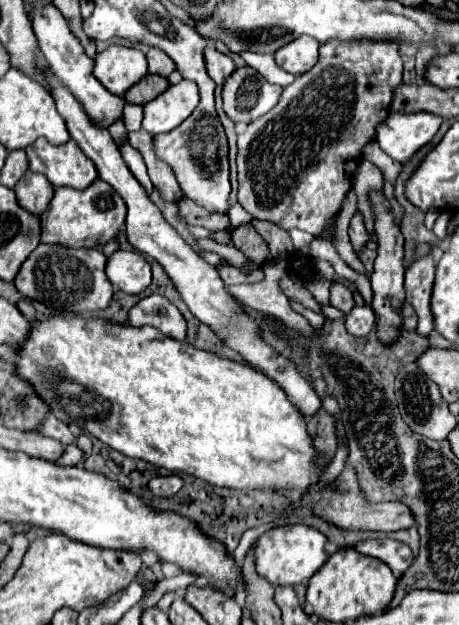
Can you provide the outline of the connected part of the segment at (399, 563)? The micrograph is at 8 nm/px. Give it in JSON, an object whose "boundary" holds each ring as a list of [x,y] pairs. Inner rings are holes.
{"boundary":[[[384,538],[384,540],[364,540],[360,544],[356,544],[356,550],[360,550],[362,554],[368,554],[368,556],[374,556],[374,558],[380,558],[382,562],[386,562],[394,576],[400,578],[408,566],[414,562],[414,554],[412,550],[398,542],[398,540],[392,540],[392,538]]]}

